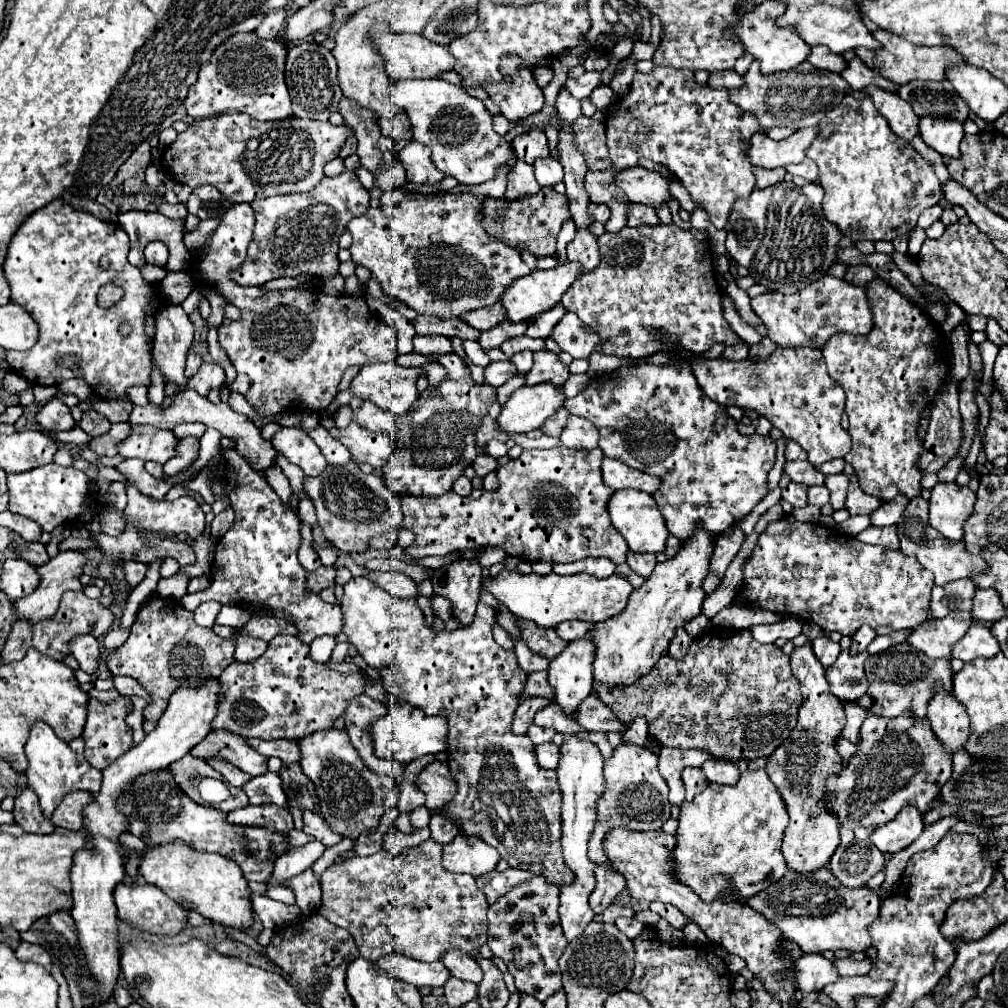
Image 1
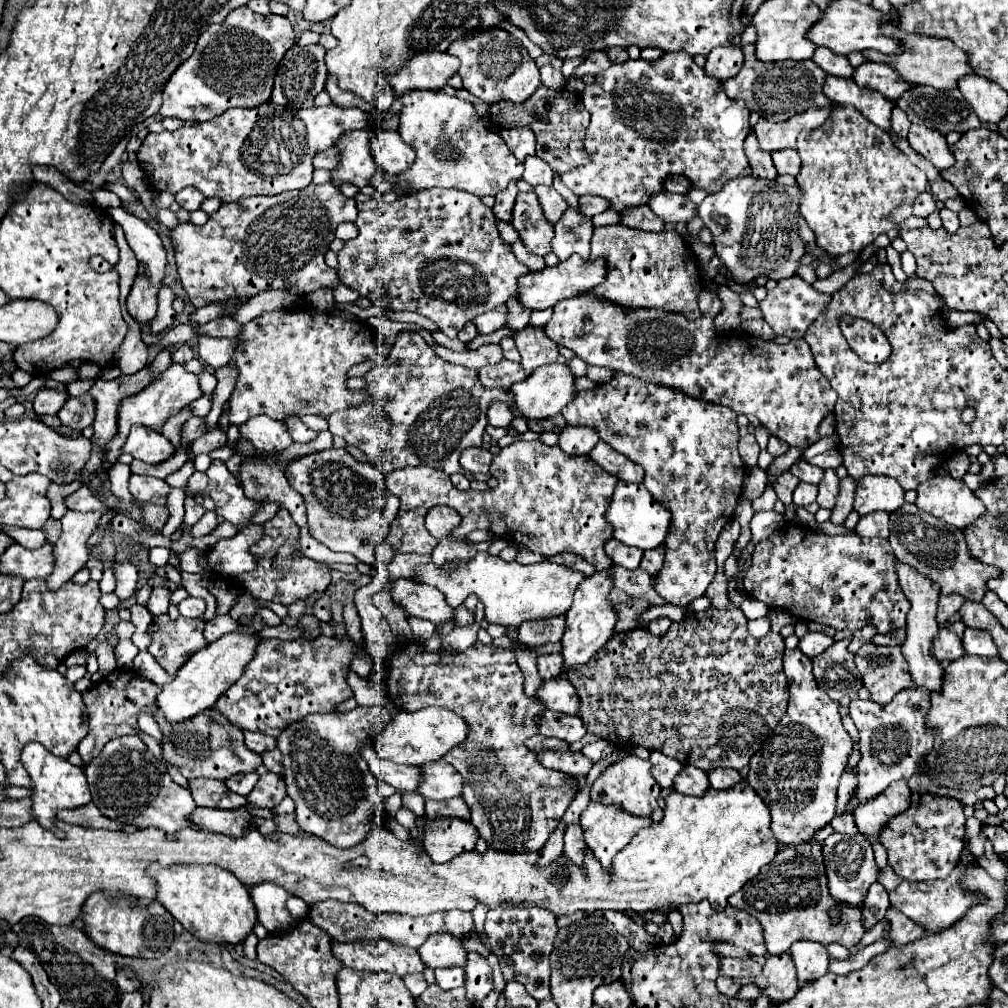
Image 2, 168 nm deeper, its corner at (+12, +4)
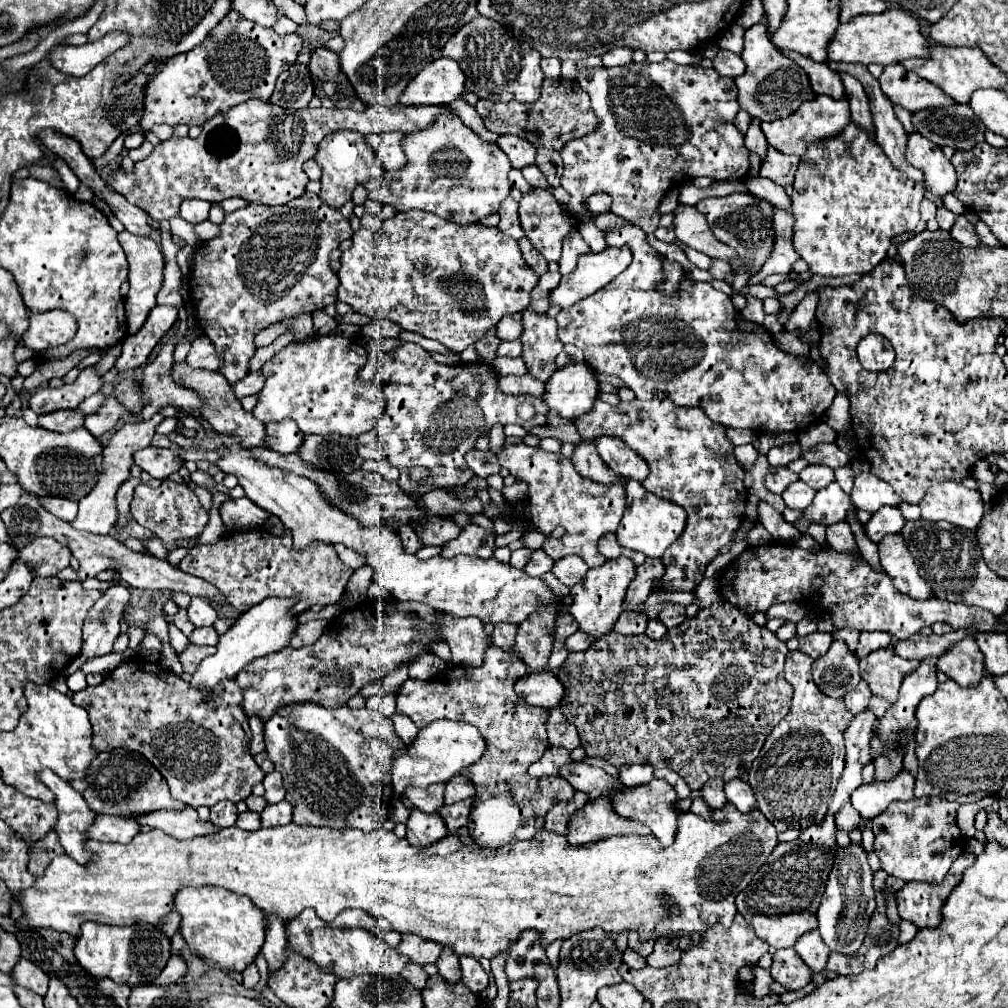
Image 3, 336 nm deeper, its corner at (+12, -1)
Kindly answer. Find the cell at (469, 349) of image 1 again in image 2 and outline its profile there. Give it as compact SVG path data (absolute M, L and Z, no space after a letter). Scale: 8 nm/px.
M436 188L398 196L392 204L382 202L374 210L360 212L354 224L358 236L344 242L344 248L338 252L336 272L340 280L362 296L368 296L376 306L394 312L408 310L430 318L448 338L456 338L458 330L478 314L516 296L516 280L528 272L528 268L516 260L512 248L498 236L492 210L480 198L462 190Z

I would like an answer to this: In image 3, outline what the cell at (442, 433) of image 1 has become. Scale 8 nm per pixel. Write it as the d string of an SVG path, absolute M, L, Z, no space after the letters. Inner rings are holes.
M402 343L392 351L382 351L378 357L378 367L374 373L372 383L376 387L380 387L380 391L386 395L386 413L384 417L376 423L376 427L368 433L362 433L358 437L358 453L364 459L374 459L374 461L390 461L394 467L398 467L400 471L400 489L408 495L414 493L426 493L432 487L460 487L466 485L474 473L470 467L466 467L464 463L464 455L468 451L474 449L474 441L480 435L490 433L492 425L502 423L516 423L520 427L524 427L528 433L532 427L544 425L546 423L546 413L548 407L544 407L544 403L540 403L540 399L536 397L536 417L530 421L522 421L516 413L516 405L520 401L524 401L524 397L510 397L504 395L498 387L498 375L496 371L492 371L492 367L484 365L484 363L472 363L472 365L438 365L434 363L432 355L422 349L416 343ZM414 465L424 465L432 469L432 481L428 479L424 485L412 481L408 477L408 469Z

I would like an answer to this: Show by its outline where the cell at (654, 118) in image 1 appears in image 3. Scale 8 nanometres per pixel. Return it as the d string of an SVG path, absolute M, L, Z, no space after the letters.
M662 61L662 63L628 63L628 65L620 65L620 67L592 67L592 69L582 69L578 71L578 83L580 87L590 95L592 101L592 109L598 117L598 129L580 137L580 139L572 139L564 145L564 151L560 151L562 161L564 161L564 175L562 175L562 187L572 195L568 209L572 211L572 215L581 222L587 222L591 219L589 212L584 206L584 202L596 191L604 191L612 197L612 213L630 221L632 225L638 225L640 229L644 229L646 233L654 233L656 231L660 215L658 213L658 205L664 197L664 193L672 188L672 183L676 181L692 181L696 177L710 177L714 181L730 181L730 179L742 179L748 173L748 149L744 147L744 137L738 133L738 129L734 127L734 117L740 111L738 103L736 103L736 83L734 79L716 75L716 69L704 69L704 67L696 67L696 65L676 65L672 61Z

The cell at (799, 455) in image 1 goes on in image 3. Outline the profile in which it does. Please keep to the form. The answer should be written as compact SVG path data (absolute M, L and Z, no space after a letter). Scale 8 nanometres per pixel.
M794 441L794 443L784 443L778 447L772 447L768 453L768 463L782 467L782 465L796 461L798 457L802 457L802 451L800 451L800 443Z

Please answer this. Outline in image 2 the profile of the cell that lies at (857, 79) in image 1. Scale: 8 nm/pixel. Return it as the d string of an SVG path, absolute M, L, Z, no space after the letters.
M864 62L862 66L854 68L852 80L858 86L870 86L872 90L878 90L888 100L898 100L904 90L910 88L908 82L904 82L888 64L878 62Z

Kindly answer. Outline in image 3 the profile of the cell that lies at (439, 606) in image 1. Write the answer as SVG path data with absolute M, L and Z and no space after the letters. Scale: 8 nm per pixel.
M444 615L440 619L440 631L450 645L456 665L480 667L484 663L484 651L492 645L492 637L484 631L480 619L452 619L452 615Z

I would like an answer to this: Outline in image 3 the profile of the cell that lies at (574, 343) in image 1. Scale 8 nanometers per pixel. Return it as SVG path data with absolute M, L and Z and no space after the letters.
M622 225L604 231L604 237L608 239L608 245L628 245L634 261L624 273L608 283L608 287L588 295L576 303L576 307L566 307L558 313L558 339L562 343L580 347L586 361L598 373L620 377L638 399L670 399L682 407L700 407L712 421L724 423L724 427L750 429L756 433L800 433L812 423L822 421L822 413L832 405L836 389L810 357L796 357L778 349L764 325L742 319L734 309L730 295L716 291L710 283L694 281L684 275L676 295L656 291L656 287L664 283L664 261L646 241L646 233L640 227Z

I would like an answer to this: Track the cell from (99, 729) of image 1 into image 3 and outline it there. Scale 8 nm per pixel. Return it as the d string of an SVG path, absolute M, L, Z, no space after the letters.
M136 655L110 671L100 685L74 693L72 701L84 707L90 715L96 751L122 747L144 755L168 781L172 797L194 809L200 805L212 807L226 799L232 803L244 801L248 795L252 795L252 787L262 783L266 775L248 751L248 739L252 735L248 717L240 707L242 691L236 679L224 679L224 683L216 687L216 695L212 695L212 699L204 699L200 691L192 689L190 683L182 681L170 669L164 669L152 661L144 661L140 655Z

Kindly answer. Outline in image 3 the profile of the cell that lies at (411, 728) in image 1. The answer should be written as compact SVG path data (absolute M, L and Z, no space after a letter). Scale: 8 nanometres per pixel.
M450 719L434 721L428 727L420 729L416 741L408 745L400 753L400 757L396 757L392 771L394 791L398 795L404 795L406 787L428 787L432 783L448 783L454 775L460 775L464 767L470 767L472 763L476 763L476 759L482 759L484 751L484 737L474 725Z

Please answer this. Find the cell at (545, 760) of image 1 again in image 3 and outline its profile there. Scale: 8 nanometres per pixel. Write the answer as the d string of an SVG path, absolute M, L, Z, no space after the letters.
M568 763L560 769L560 775L574 785L574 789L578 791L586 791L590 795L590 799L598 799L598 797L612 797L616 791L624 791L624 785L614 779L612 775L608 775L606 771L586 765L586 763Z

